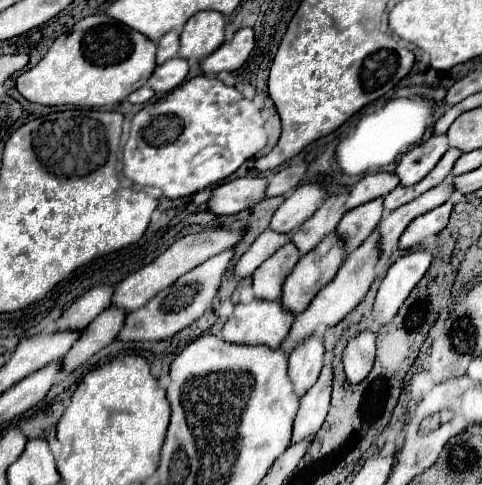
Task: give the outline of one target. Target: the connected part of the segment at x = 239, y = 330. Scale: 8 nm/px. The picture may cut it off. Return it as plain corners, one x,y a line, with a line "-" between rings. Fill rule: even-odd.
253,300
249,304
237,304
233,316
223,326
223,340
231,344
263,344
269,348
279,348
291,330
291,320
295,320
295,316
283,308
281,300

